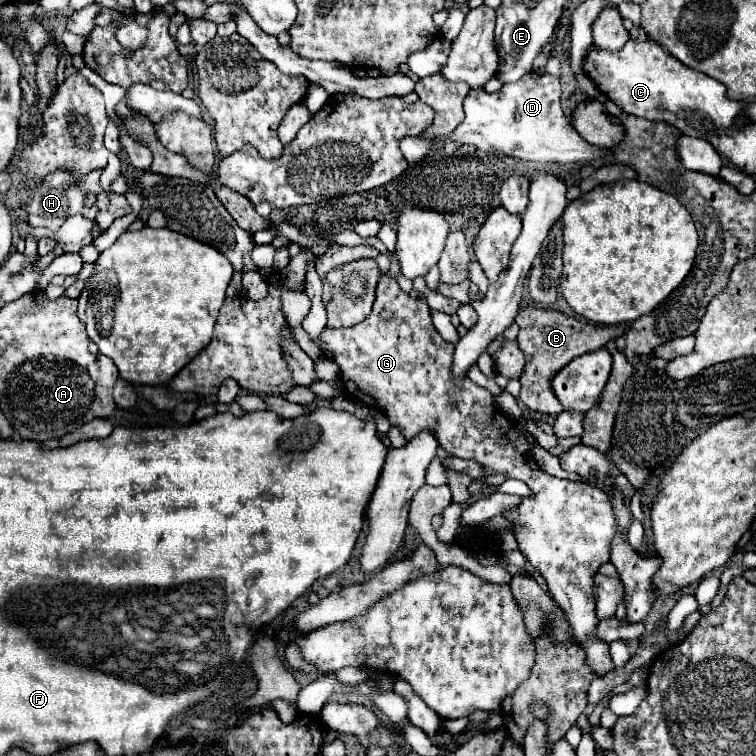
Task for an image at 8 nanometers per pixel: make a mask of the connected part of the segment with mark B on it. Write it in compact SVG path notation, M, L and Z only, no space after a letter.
M523 306L517 314L519 324L519 336L517 344L525 354L525 368L521 374L521 402L534 412L541 412L548 415L558 415L563 411L559 406L559 398L555 398L555 392L551 392L551 382L555 374L567 366L573 358L595 352L599 348L605 348L609 340L615 340L623 336L629 326L593 326L587 322L579 322L575 318L569 318L555 310L543 310L537 306Z

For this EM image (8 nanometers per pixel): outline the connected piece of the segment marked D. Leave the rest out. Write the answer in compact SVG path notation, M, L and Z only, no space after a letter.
M529 72L519 82L509 82L503 84L503 88L495 94L489 94L485 90L471 90L471 94L465 100L465 120L463 124L449 136L447 142L455 140L461 144L473 144L485 152L493 154L505 154L505 156L515 156L521 160L529 162L557 162L557 164L589 164L595 160L605 160L611 150L593 146L585 142L571 124L567 124L565 114L559 104L561 98L561 84L557 78L549 74L539 74L539 72Z

